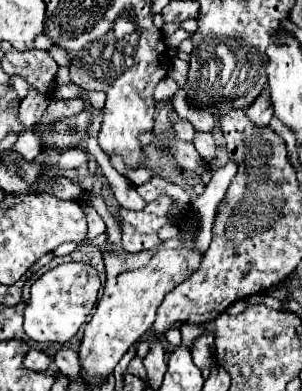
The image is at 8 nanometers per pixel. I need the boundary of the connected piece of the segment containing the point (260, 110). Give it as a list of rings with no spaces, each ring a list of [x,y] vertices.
[[[269,87],[263,89],[263,95],[245,113],[255,125],[261,125],[261,127],[269,125],[269,121],[273,117],[273,105],[271,105],[271,97],[269,97]]]

